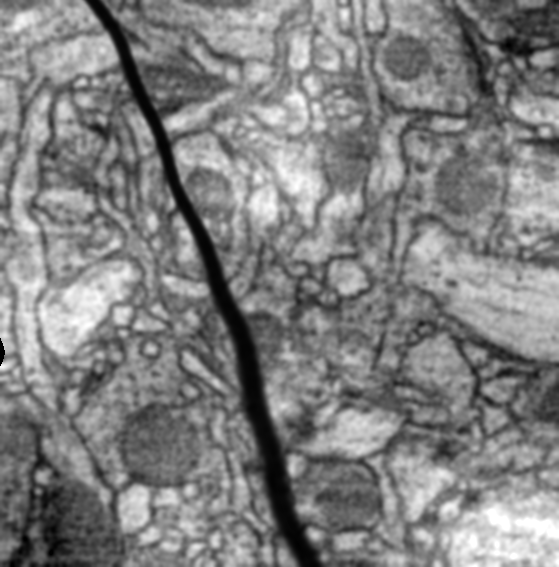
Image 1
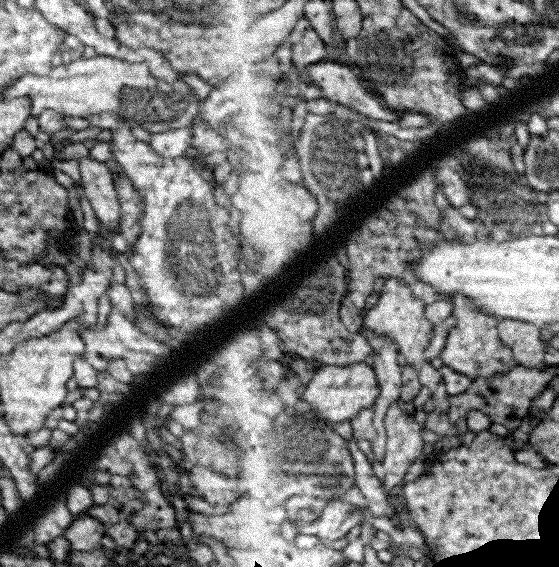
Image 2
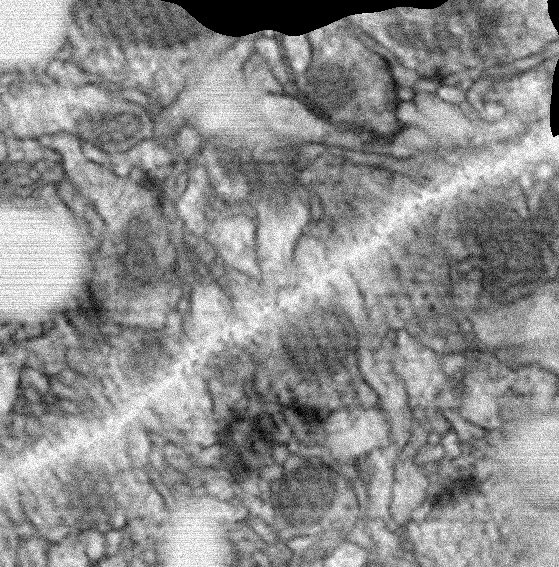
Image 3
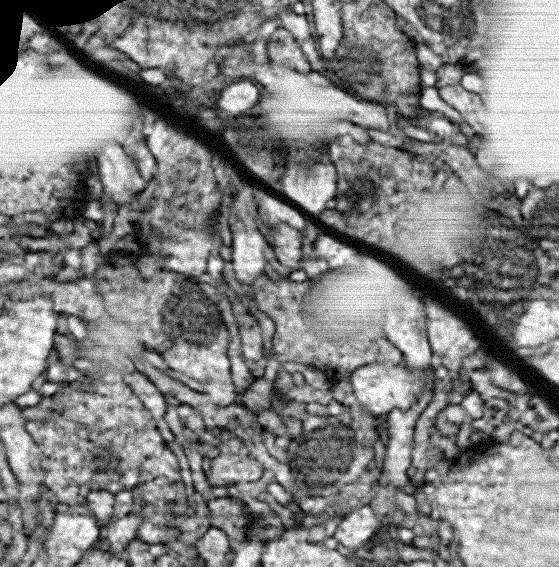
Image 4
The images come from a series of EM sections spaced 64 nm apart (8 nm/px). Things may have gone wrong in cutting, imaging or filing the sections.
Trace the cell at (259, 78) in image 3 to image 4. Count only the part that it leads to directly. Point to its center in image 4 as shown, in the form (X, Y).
(283, 51)

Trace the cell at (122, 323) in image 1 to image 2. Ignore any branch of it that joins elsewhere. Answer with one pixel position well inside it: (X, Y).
(86, 376)

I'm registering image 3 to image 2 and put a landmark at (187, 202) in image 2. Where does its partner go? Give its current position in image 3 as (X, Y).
(137, 216)

